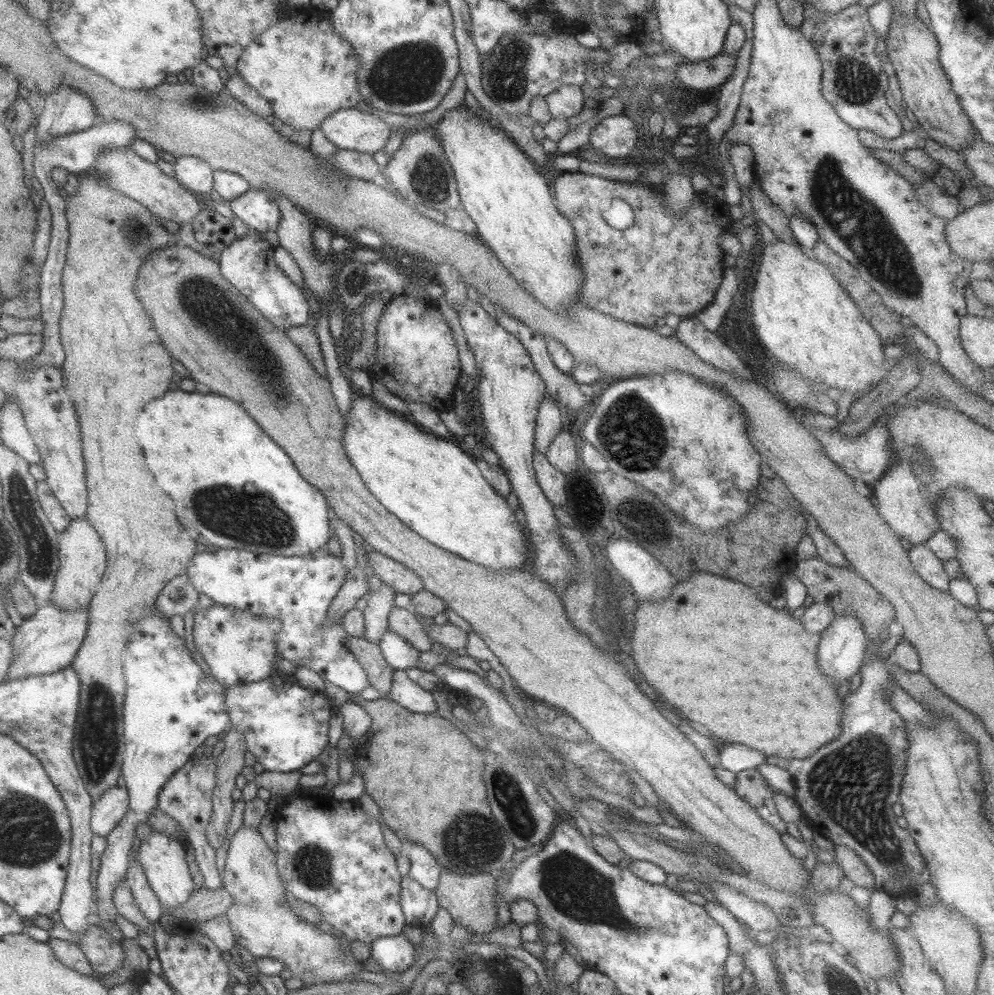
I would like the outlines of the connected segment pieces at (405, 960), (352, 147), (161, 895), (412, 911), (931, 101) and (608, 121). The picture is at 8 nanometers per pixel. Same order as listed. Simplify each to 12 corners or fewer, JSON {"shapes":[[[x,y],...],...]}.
{"shapes":[[[403,933],[379,937],[372,958],[388,974],[404,973],[415,951]],[[347,108],[319,130],[337,149],[373,155],[393,129]],[[152,829],[136,857],[163,912],[194,891],[184,844]],[[408,875],[399,904],[406,924],[429,924],[439,905],[434,891]],[[892,15],[884,46],[907,110],[960,155],[975,127],[917,15]],[[622,113],[599,120],[589,132],[588,147],[621,158],[638,135]]]}

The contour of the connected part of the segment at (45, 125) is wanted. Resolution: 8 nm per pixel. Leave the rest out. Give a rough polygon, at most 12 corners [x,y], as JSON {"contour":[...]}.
{"contour":[[78,89],[43,98],[41,143],[90,128],[97,117]]}

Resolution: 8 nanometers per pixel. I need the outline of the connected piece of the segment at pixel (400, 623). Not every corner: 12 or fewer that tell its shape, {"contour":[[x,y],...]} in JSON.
{"contour":[[393,607],[387,629],[417,651],[429,652],[433,642],[419,618]]}

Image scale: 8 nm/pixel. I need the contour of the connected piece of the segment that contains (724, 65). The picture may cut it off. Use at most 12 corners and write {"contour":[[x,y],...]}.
{"contour":[[736,54],[686,62],[672,73],[680,90],[718,89]]}

